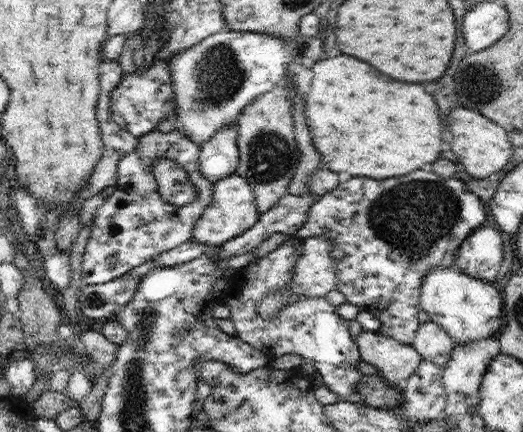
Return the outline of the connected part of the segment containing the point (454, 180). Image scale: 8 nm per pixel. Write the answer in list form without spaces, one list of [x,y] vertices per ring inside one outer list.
[[[417,170],[417,172],[411,172],[407,176],[397,176],[397,178],[387,178],[387,180],[373,180],[373,178],[365,178],[365,176],[355,176],[351,180],[347,180],[347,178],[345,180],[342,179],[337,187],[323,196],[319,196],[311,204],[308,220],[301,226],[301,230],[297,232],[295,238],[302,240],[303,238],[312,238],[313,236],[323,236],[326,234],[333,242],[333,259],[337,261],[337,286],[335,288],[343,292],[345,302],[357,305],[359,311],[375,314],[377,319],[381,321],[381,326],[377,330],[381,335],[391,336],[403,344],[411,345],[415,340],[417,329],[421,325],[417,318],[417,313],[421,309],[420,294],[423,276],[427,275],[429,269],[433,269],[433,267],[453,265],[453,260],[455,260],[454,250],[459,250],[460,245],[465,241],[465,237],[477,229],[479,225],[486,224],[485,212],[485,205],[479,196],[471,192],[465,182],[456,176],[447,179],[439,176],[439,174],[435,174],[435,172],[425,172],[425,170]]]

